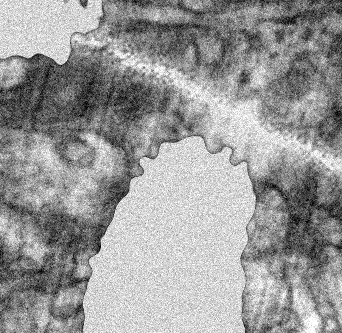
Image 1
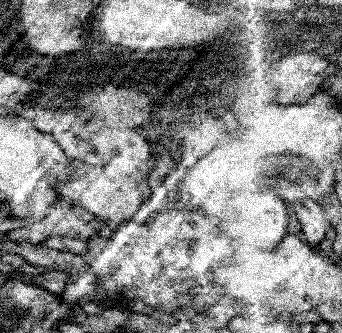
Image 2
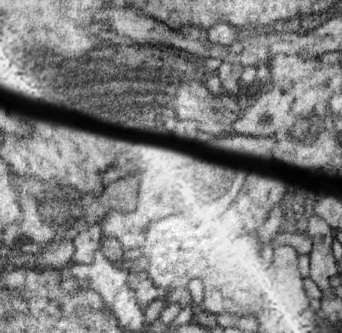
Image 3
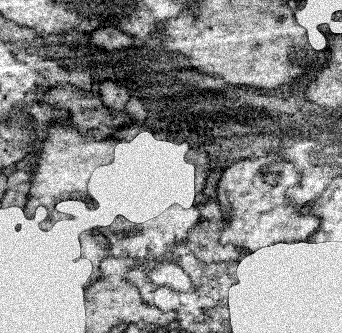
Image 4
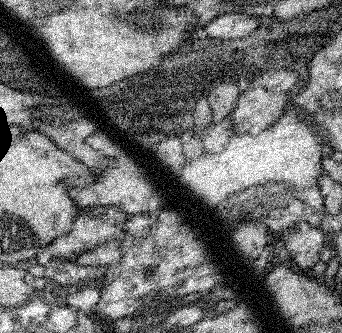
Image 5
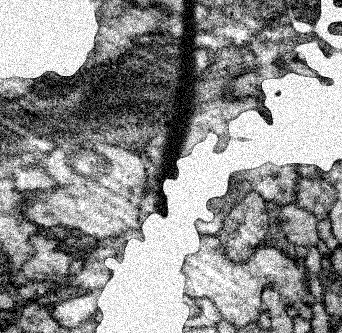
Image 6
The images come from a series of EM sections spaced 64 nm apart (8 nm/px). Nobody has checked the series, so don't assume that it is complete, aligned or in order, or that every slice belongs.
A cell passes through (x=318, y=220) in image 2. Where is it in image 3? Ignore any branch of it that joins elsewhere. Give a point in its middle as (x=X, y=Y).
(x=332, y=209)

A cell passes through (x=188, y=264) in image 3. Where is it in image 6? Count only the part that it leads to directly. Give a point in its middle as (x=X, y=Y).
(x=198, y=269)

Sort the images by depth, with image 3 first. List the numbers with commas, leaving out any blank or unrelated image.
3, 1, 6, 4, 5, 2

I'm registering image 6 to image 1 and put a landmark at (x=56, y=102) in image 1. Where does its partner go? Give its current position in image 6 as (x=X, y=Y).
(x=60, y=111)

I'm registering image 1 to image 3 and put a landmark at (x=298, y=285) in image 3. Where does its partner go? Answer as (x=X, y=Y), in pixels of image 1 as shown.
(x=311, y=304)

